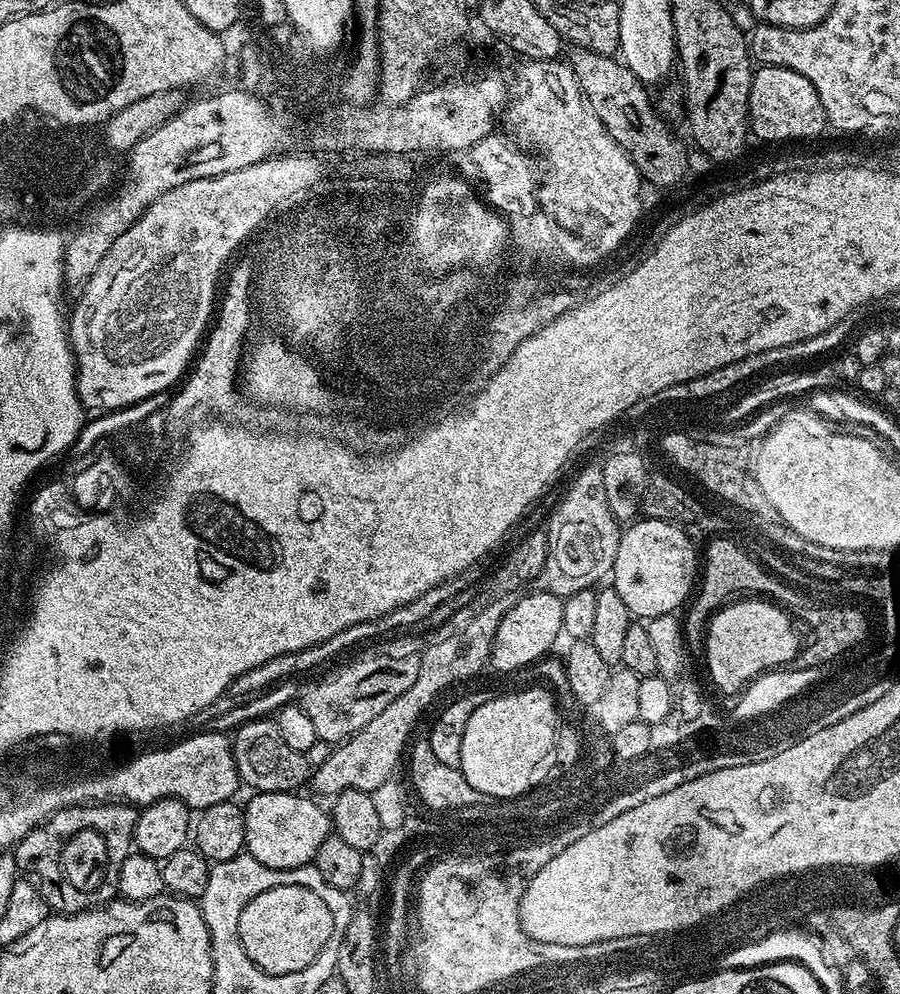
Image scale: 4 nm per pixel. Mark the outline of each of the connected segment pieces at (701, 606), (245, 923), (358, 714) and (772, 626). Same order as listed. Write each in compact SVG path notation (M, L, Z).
M712 538L707 541L707 544L708 549L706 549L705 552L703 549L702 552L702 575L698 580L698 591L695 593L694 599L691 601L691 604L693 604L692 609L688 612L688 617L685 615L682 620L684 626L684 643L687 651L691 653L691 655L693 652L696 656L702 655L703 652L705 655L706 629L709 627L710 619L713 617L713 614L717 609L719 609L729 598L732 598L727 598L727 596L732 596L735 592L761 592L761 594L764 595L761 597L767 598L769 601L775 602L780 606L787 605L788 602L794 601L795 599L791 592L787 592L787 589L781 588L779 584L773 583L772 580L768 579L768 576L761 575L757 567L753 567L753 564L749 563L749 560L745 559L744 555L741 555L741 552L739 552L733 540Z
M294 886L272 887L263 891L243 907L239 915L239 938L242 952L248 956L251 965L266 973L281 976L282 974L297 973L314 962L314 958L325 948L326 942L332 940L333 915L322 896L308 887Z
M419 655L413 656L368 656L365 660L356 660L348 664L337 676L329 680L320 680L302 699L306 715L314 722L318 730L318 740L324 740L331 746L349 740L366 722L374 722L398 694L406 694L414 686L420 669Z
M760 602L764 604L732 604L727 605L728 612L721 611L719 613L720 620L718 618L713 619L710 624L710 656L712 652L712 680L716 684L720 684L720 688L724 692L736 692L739 693L745 686L751 684L754 678L762 676L769 670L779 669L781 666L788 666L792 659L796 656L796 632L792 629L792 624L788 621L790 619L789 613L785 611L783 607L777 606L772 602Z

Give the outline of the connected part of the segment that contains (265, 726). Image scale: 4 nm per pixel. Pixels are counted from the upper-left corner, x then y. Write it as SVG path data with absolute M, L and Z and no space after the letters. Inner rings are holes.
M275 719L268 720L248 720L236 733L231 733L232 753L234 754L234 762L236 769L240 775L241 781L245 785L248 784L252 790L256 792L296 792L297 790L309 783L310 767L305 753L292 749L282 738L282 734L278 731Z

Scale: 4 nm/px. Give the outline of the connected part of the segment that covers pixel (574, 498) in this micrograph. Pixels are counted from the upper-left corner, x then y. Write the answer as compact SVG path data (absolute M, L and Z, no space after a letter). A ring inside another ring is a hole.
M599 463L584 468L572 480L568 493L560 500L560 505L552 512L556 525L548 532L548 557L538 584L543 591L558 597L573 596L587 588L595 589L600 579L607 577L614 566L618 546L620 545L621 521L616 519L607 502L606 484L603 482L603 470Z

